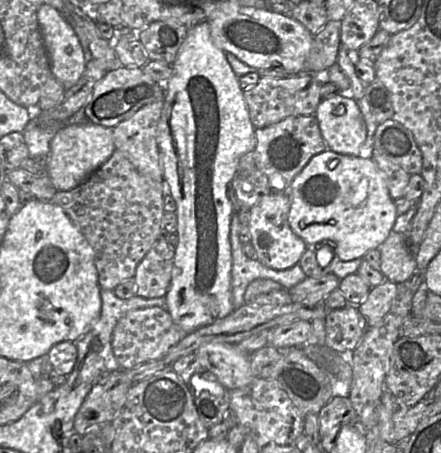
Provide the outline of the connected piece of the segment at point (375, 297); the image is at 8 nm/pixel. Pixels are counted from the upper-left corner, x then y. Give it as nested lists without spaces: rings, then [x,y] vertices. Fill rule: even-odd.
[[[384,280],[371,288],[365,300],[357,305],[359,312],[366,319],[368,328],[376,326],[390,311],[398,294],[398,284]]]

